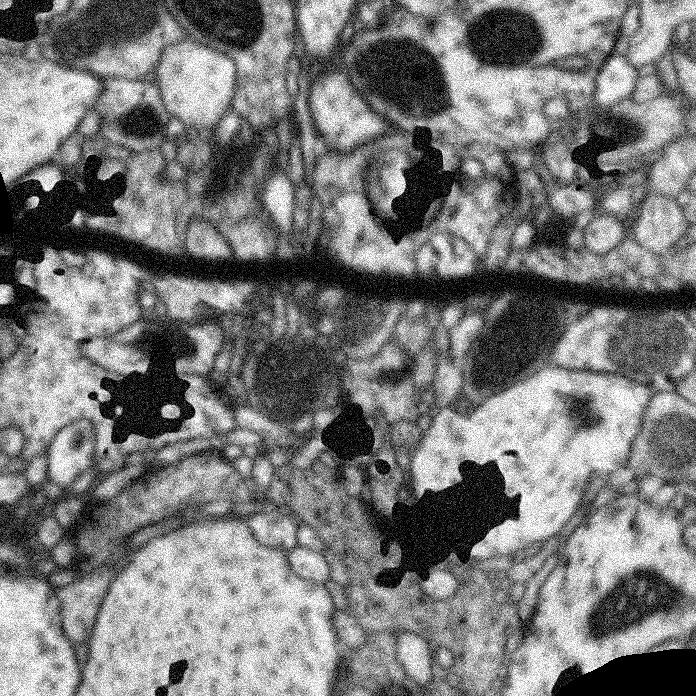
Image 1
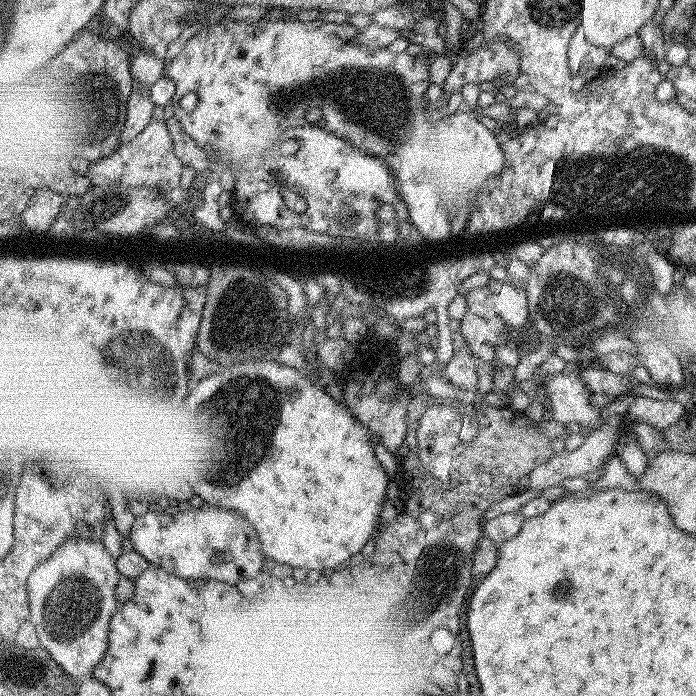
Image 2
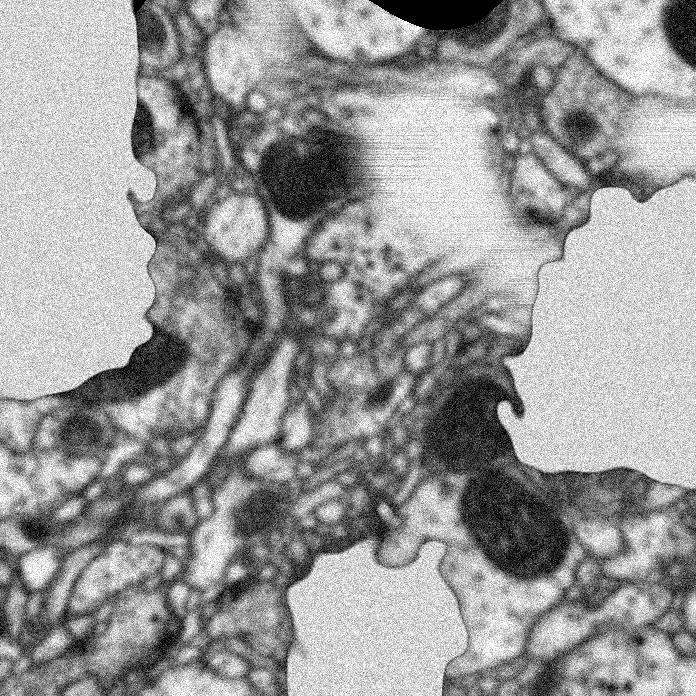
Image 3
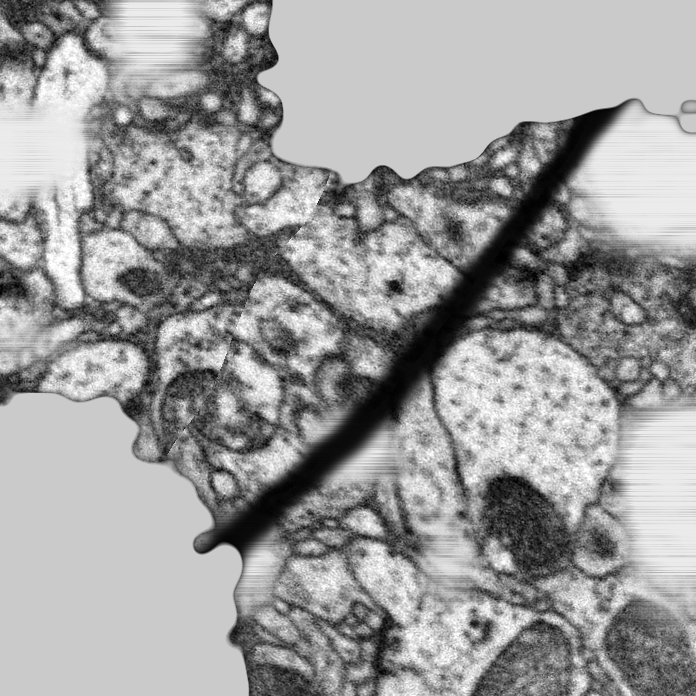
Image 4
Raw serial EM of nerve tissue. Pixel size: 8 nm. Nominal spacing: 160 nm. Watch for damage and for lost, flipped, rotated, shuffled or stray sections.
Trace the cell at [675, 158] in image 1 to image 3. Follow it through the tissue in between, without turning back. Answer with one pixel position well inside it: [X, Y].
[567, 171]

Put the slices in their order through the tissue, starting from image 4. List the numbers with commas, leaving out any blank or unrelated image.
4, 1, 3, 2

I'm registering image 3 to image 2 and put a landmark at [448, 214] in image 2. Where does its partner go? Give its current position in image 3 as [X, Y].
[266, 297]

